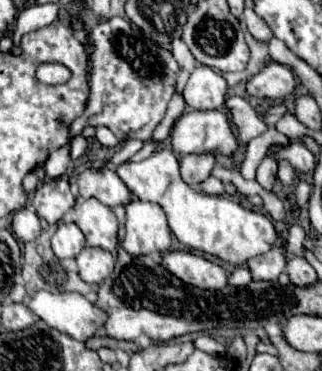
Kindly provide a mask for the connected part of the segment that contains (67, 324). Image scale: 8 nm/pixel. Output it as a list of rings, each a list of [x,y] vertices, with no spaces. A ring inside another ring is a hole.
[[[41,290],[29,300],[27,306],[41,320],[45,320],[47,326],[63,330],[65,334],[79,338],[79,342],[91,338],[99,330],[101,320],[105,320],[105,310],[89,302],[79,292],[51,294]]]

